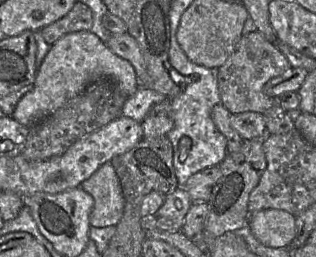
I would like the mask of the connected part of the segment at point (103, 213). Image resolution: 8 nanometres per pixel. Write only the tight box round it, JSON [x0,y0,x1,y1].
[81,161,125,228]

